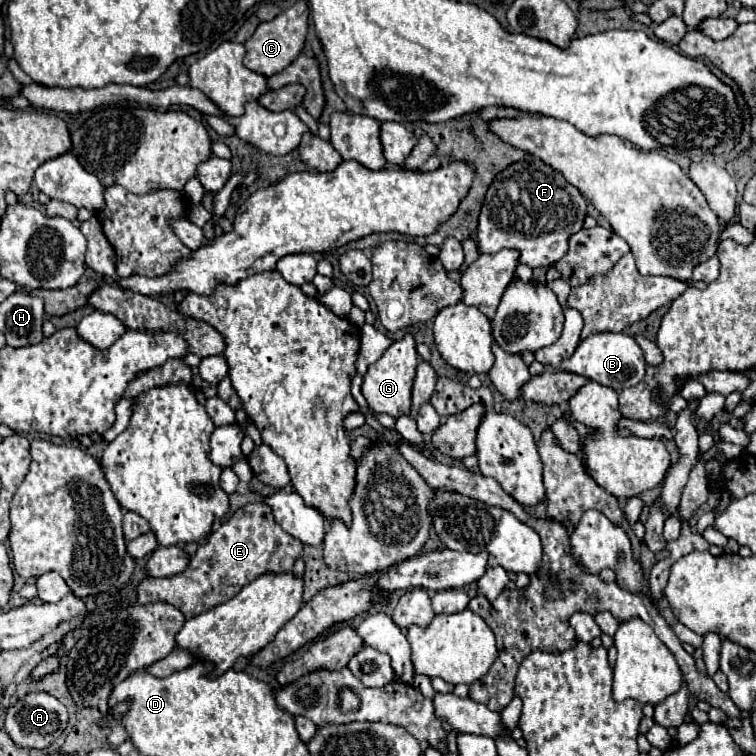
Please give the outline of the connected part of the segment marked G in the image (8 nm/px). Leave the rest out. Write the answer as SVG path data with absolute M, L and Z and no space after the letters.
M405 335L401 341L393 341L391 347L381 355L379 361L375 361L373 365L369 365L361 391L363 397L367 399L369 407L375 413L387 413L391 417L401 417L401 415L409 415L411 409L411 387L413 387L413 379L415 379L415 367L419 363L419 355L415 351L415 341L411 335Z

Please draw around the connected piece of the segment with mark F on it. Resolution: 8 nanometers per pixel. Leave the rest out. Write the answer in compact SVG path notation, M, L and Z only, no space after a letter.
M527 155L527 159L513 163L501 171L483 201L477 227L477 245L481 253L497 253L499 249L517 249L521 263L529 267L551 267L569 251L569 237L583 229L587 217L585 197L565 181L565 177L551 169L541 159Z

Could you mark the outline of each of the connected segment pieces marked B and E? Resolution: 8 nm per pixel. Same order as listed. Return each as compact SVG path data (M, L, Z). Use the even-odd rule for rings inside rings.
M595 333L595 335L589 335L587 339L583 339L579 343L579 347L575 349L575 353L567 361L563 361L557 369L583 375L583 377L597 381L601 385L607 385L619 393L627 387L637 385L643 379L645 359L643 359L641 347L635 343L635 339L631 335L627 335L627 333Z
M249 503L237 509L227 523L209 535L209 541L197 549L181 575L167 579L145 577L137 589L137 603L169 603L191 619L191 615L195 617L219 603L227 603L241 591L241 587L263 573L291 571L301 553L303 543L293 535L287 535L279 523L271 519L271 507L265 503Z

